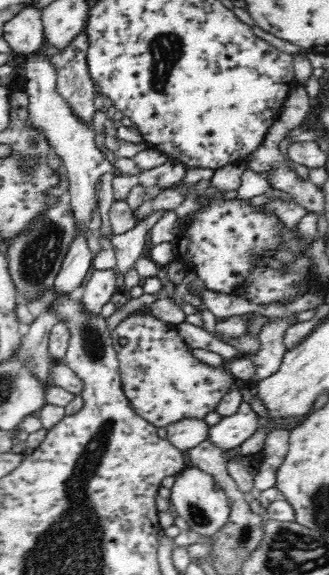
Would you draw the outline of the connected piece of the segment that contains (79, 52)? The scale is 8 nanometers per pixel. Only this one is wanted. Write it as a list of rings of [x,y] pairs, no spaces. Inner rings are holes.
[[[82,32],[64,51],[49,60],[56,70],[56,91],[70,104],[72,111],[87,123],[91,123],[96,111],[94,98],[100,95],[95,81],[89,75],[89,47],[88,37]]]

